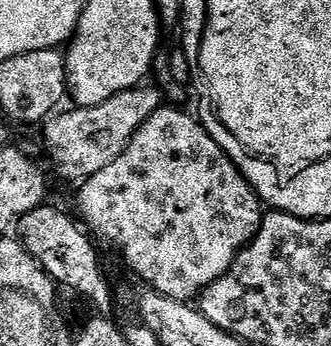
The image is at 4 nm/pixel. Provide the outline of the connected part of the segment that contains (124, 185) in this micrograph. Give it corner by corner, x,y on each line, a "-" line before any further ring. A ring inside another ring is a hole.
163,105
156,113
152,113
152,117
148,117
148,121
144,121
144,125
140,125
140,129
136,129
136,133
132,137
132,141
128,141
124,153
120,153
120,157
116,157
116,161
112,161
112,165
100,169
100,173
96,173
79,186
82,188
78,191
79,213
77,212
77,214
80,216
81,222
92,232
95,240
103,239
108,246
118,250
118,255
126,262
127,269
136,278
143,279
146,282
143,284
149,290
158,291
164,297
172,297
176,301
185,303
197,300
198,296
202,294
202,288
207,287
228,271
234,258
245,249
246,244
260,229
264,204
250,186
249,181
242,176
239,167
225,155
224,149
208,135
199,120
191,112
190,116
188,112
178,110
182,109
174,105

